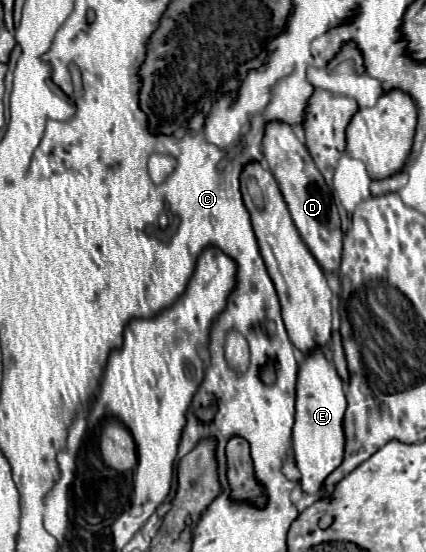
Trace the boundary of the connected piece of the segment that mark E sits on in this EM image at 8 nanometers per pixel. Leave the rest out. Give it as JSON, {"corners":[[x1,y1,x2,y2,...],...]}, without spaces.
{"corners":[[323,352,307,356,297,376,297,404,295,404,295,426,293,426,293,450,297,468,301,472,299,484,301,490,309,496,323,498,325,478,343,462,345,432,343,432,343,414,347,408,343,380,339,380,335,366]]}

